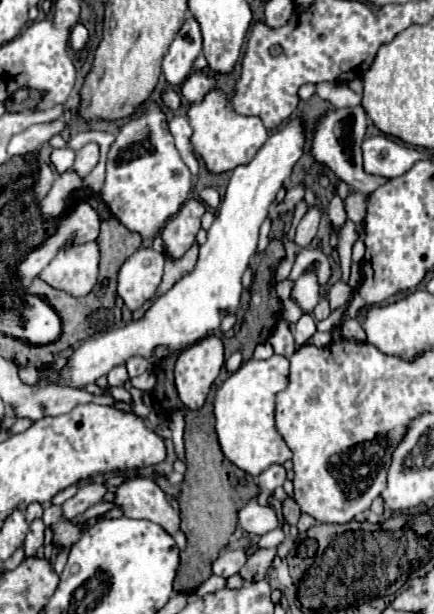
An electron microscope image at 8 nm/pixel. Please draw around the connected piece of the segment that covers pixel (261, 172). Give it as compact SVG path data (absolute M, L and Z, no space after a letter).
M293 119L267 139L251 163L237 167L221 201L219 217L215 217L215 223L207 231L207 241L199 247L195 271L177 281L171 291L161 295L143 319L115 325L109 331L87 339L71 353L67 367L55 377L55 381L83 389L101 375L107 375L113 367L125 365L125 361L133 355L151 357L157 345L185 349L207 335L217 335L223 311L235 311L239 305L241 275L257 249L259 227L267 219L269 207L283 181L291 175L293 165L303 155L303 143L305 137L301 121Z

